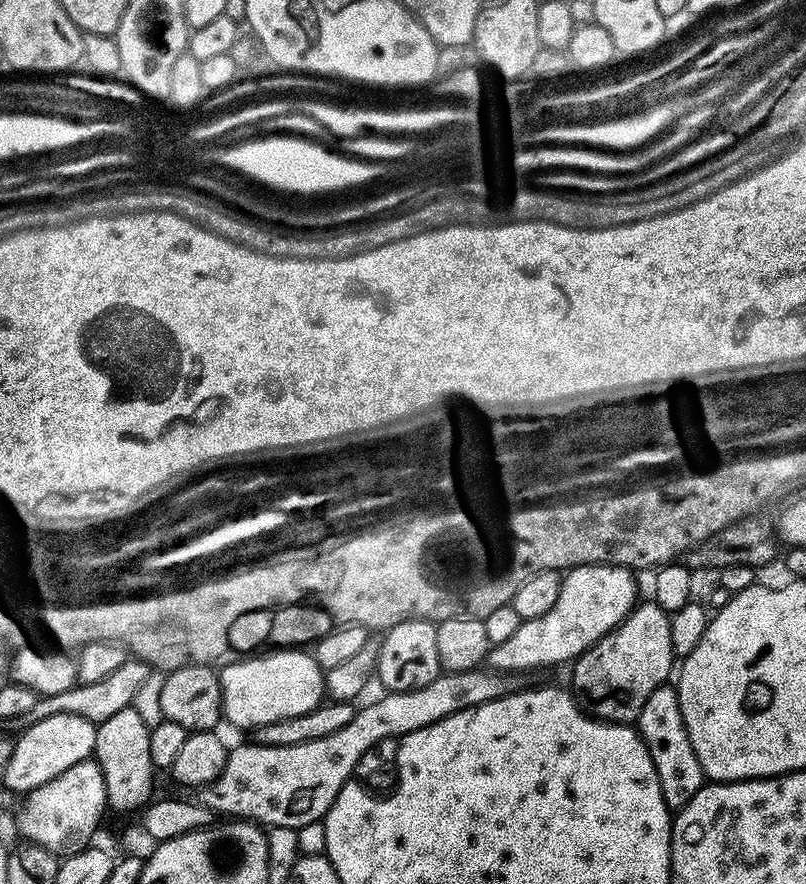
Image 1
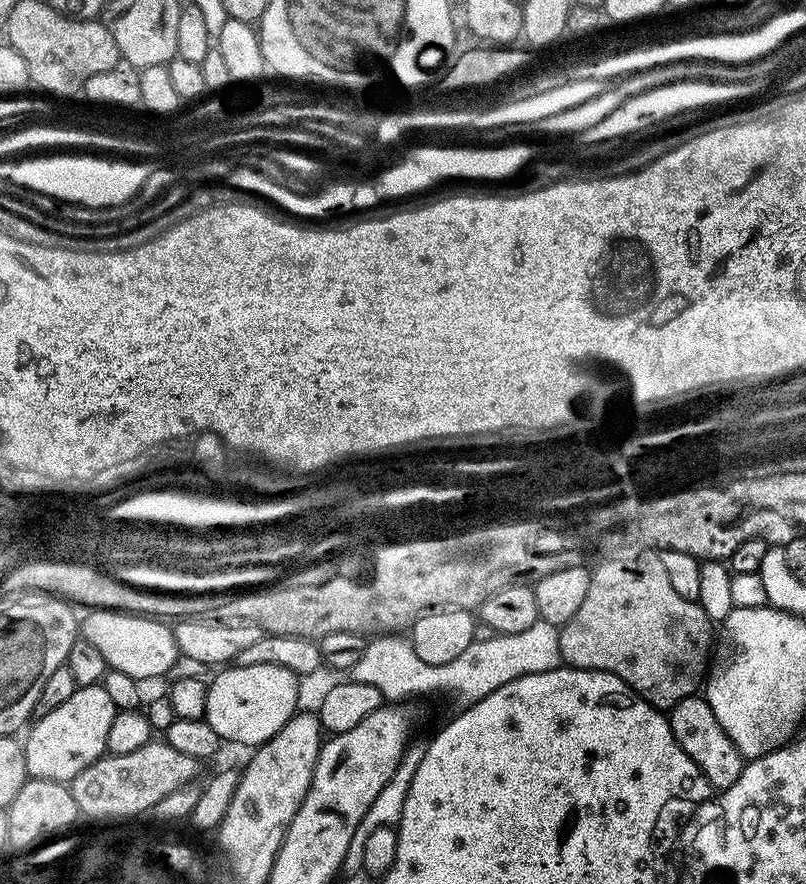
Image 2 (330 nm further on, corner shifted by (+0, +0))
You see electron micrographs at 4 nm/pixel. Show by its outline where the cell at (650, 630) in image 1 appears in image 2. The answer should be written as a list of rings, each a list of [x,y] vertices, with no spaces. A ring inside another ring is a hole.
[[[640,551],[644,552],[628,556],[625,560],[608,560],[591,569],[582,604],[578,606],[574,618],[567,620],[559,629],[560,658],[565,665],[573,668],[593,668],[595,672],[614,674],[647,704],[670,710],[682,702],[682,698],[697,695],[705,683],[710,653],[714,648],[714,621],[697,601],[682,598],[675,592],[662,566],[659,551]]]

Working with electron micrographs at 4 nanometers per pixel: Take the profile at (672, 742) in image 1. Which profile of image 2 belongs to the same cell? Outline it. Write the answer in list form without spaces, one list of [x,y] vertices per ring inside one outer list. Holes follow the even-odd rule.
[[[703,695],[682,698],[682,702],[670,709],[668,724],[678,746],[682,746],[682,750],[686,750],[688,757],[700,767],[713,789],[723,790],[738,782],[738,774],[742,774],[746,757],[738,750],[738,746],[734,746],[734,742],[730,742],[726,730],[722,730],[718,718],[714,718],[714,710],[710,710]]]

